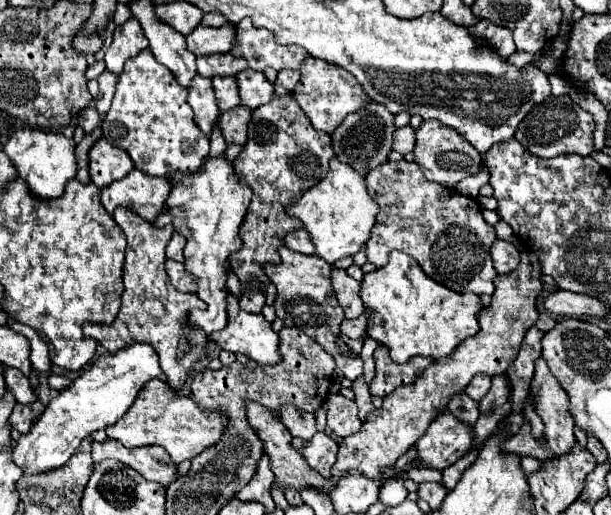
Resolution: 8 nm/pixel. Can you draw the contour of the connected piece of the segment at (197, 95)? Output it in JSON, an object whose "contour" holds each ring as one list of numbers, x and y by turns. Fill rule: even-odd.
{"contour":[[196,75,192,81,192,89,188,95,188,103,194,109,194,121,200,127,200,131,210,137,212,127,220,115,220,109,216,105,216,97,212,91,212,81,206,77]]}

